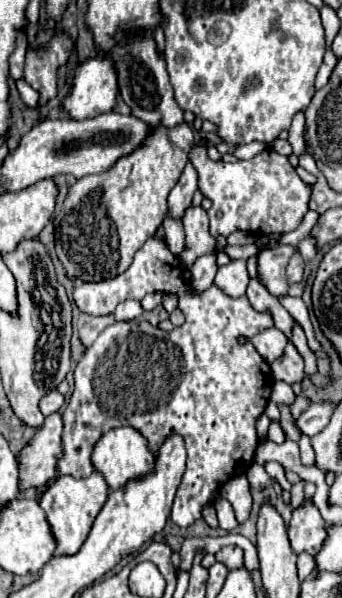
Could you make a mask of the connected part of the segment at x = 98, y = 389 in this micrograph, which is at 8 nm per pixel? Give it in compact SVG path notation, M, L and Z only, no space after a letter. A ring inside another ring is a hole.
M148 239L140 251L136 251L132 265L112 279L104 281L76 281L74 289L74 301L82 313L92 315L92 307L116 307L118 303L126 299L142 299L146 293L162 291L162 293L176 293L178 295L178 307L182 309L186 323L182 327L176 327L174 331L160 331L158 327L152 327L150 323L114 323L106 327L94 345L90 345L76 365L74 371L74 393L64 407L62 421L64 421L64 433L62 433L62 457L56 463L56 477L46 481L42 487L38 487L40 499L48 487L64 475L70 475L74 479L88 477L94 467L90 461L90 453L96 445L96 441L114 427L130 425L144 433L148 439L148 445L152 453L156 455L156 445L168 437L168 433L180 433L186 441L188 461L186 461L186 473L182 477L182 483L176 491L174 507L170 519L178 527L188 527L196 519L202 517L202 507L216 495L218 487L226 483L228 479L240 475L254 463L254 451L256 451L256 419L264 413L264 407L268 403L270 391L272 391L272 371L270 365L260 357L256 347L250 343L250 339L256 333L262 333L272 327L272 319L268 313L256 313L246 297L232 299L224 295L216 285L206 289L204 293L192 293L190 287L180 279L182 265L180 259L174 257L166 243L160 239ZM240 337L246 339L246 343L240 343Z

